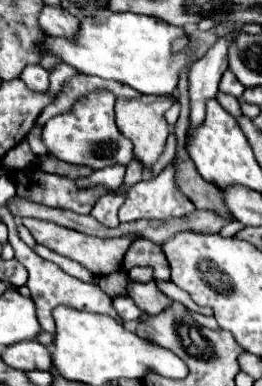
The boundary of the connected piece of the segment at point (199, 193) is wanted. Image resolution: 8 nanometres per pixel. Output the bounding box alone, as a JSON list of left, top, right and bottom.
[172,74,234,220]

